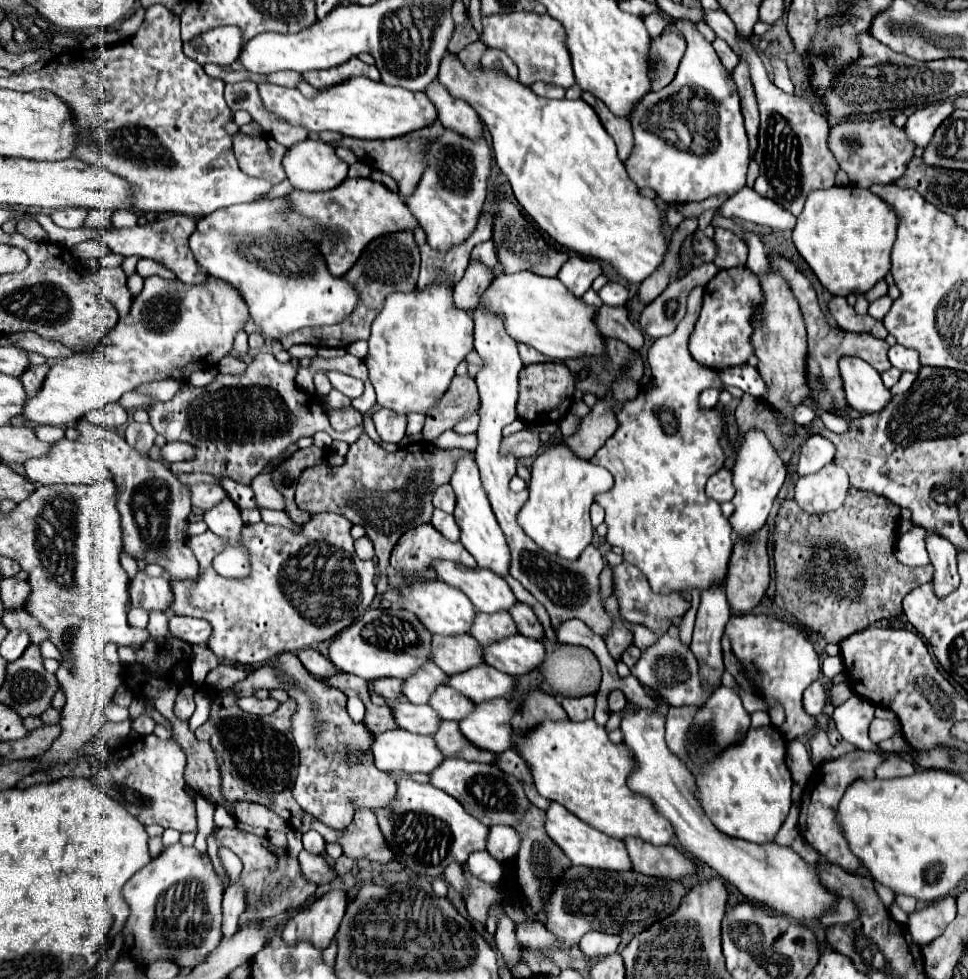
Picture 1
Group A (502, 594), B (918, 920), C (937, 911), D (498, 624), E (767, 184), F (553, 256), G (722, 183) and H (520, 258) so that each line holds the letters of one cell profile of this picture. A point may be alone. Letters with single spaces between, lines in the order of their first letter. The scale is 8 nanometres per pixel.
A
B C
D
E
F H
G

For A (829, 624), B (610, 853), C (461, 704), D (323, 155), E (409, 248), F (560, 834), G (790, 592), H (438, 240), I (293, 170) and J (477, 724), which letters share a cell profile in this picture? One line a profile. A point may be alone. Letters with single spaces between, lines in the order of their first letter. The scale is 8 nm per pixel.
A G
B F
C
D I
E
H
J

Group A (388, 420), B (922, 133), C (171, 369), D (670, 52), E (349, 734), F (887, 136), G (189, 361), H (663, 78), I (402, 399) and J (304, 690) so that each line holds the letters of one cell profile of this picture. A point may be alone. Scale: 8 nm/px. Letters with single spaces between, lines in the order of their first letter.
A
B
C G
D H
E J
F
I

